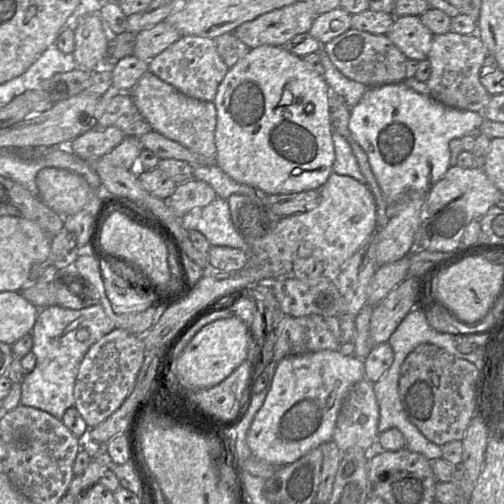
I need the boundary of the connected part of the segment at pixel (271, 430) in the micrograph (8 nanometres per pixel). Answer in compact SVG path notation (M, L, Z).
M338 351L289 355L281 359L272 378L272 386L262 406L256 413L247 433L247 444L253 456L275 466L290 464L308 451L332 439L336 421L349 390L365 378L363 360L344 356Z

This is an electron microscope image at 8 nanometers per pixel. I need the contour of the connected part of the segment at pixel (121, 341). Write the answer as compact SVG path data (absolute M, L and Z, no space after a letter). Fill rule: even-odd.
M120 328L94 343L79 366L74 385L74 407L89 428L104 421L132 391L145 356L143 338Z

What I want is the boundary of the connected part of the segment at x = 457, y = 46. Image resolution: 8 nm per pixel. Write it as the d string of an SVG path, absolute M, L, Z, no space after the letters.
M450 31L434 35L427 58L431 64L431 74L426 81L430 96L449 107L482 113L491 97L479 78L487 55L488 51L476 33L463 35Z

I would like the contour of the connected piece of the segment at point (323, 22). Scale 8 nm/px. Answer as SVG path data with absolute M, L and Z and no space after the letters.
M341 7L318 14L308 33L324 45L351 28L351 17Z

